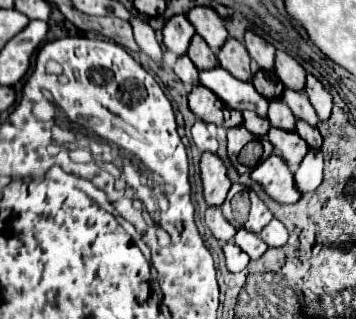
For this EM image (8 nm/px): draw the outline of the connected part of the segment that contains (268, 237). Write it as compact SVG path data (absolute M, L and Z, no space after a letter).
M272 220L260 234L258 234L268 246L284 246L288 242L288 230L280 220Z

